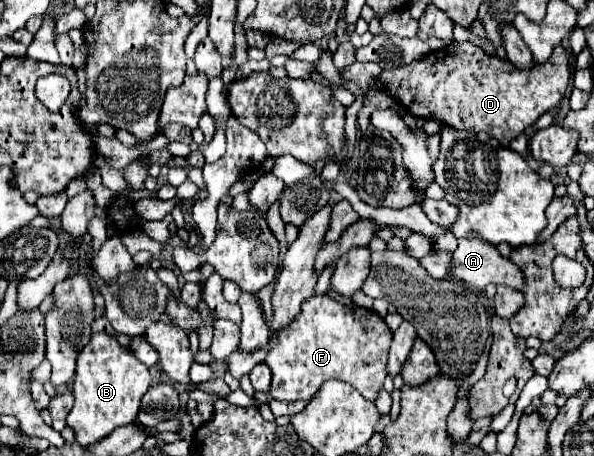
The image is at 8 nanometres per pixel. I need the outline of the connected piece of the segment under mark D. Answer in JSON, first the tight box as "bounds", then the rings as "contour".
{"bounds":[347,41,571,147],"contour":[[[465,41],[449,43],[443,49],[431,51],[425,59],[399,69],[381,69],[377,63],[357,61],[347,69],[347,79],[363,85],[363,89],[367,89],[373,79],[379,79],[385,91],[397,97],[411,115],[437,119],[463,131],[485,131],[507,147],[509,141],[525,133],[539,115],[559,105],[571,79],[571,55],[563,43],[559,43],[545,63],[519,69],[509,59],[489,55],[481,47]]]}

